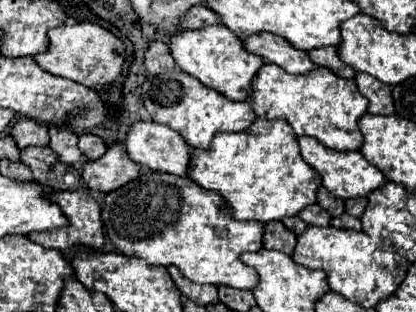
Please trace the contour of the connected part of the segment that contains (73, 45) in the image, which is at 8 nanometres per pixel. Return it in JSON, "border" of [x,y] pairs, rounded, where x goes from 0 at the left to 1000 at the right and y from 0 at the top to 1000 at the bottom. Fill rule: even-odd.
{"border":[[[188,74],[188,80],[144,80],[115,99],[120,151],[111,170],[87,176],[87,202],[125,240],[144,240],[173,253],[207,279],[264,272],[288,234],[298,208],[298,183],[269,157],[274,106],[231,80],[231,74]]]}

